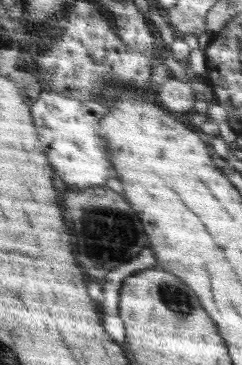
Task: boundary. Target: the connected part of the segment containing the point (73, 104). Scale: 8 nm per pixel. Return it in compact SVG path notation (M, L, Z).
M43 92L37 102L31 105L39 138L43 138L43 150L47 150L47 158L51 158L51 166L55 166L57 176L73 190L91 186L105 187L107 180L117 178L117 171L105 153L105 146L97 130L99 118L107 112L109 105L105 103L67 98L57 92Z

